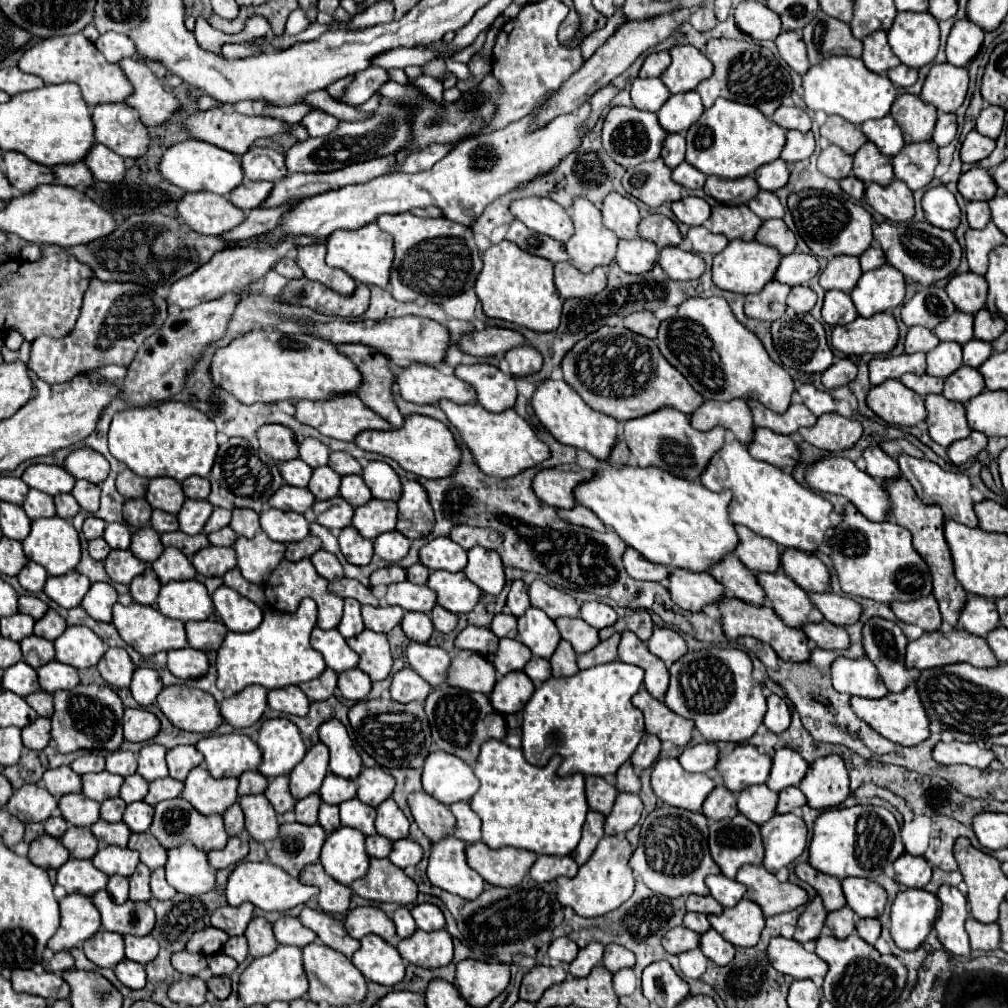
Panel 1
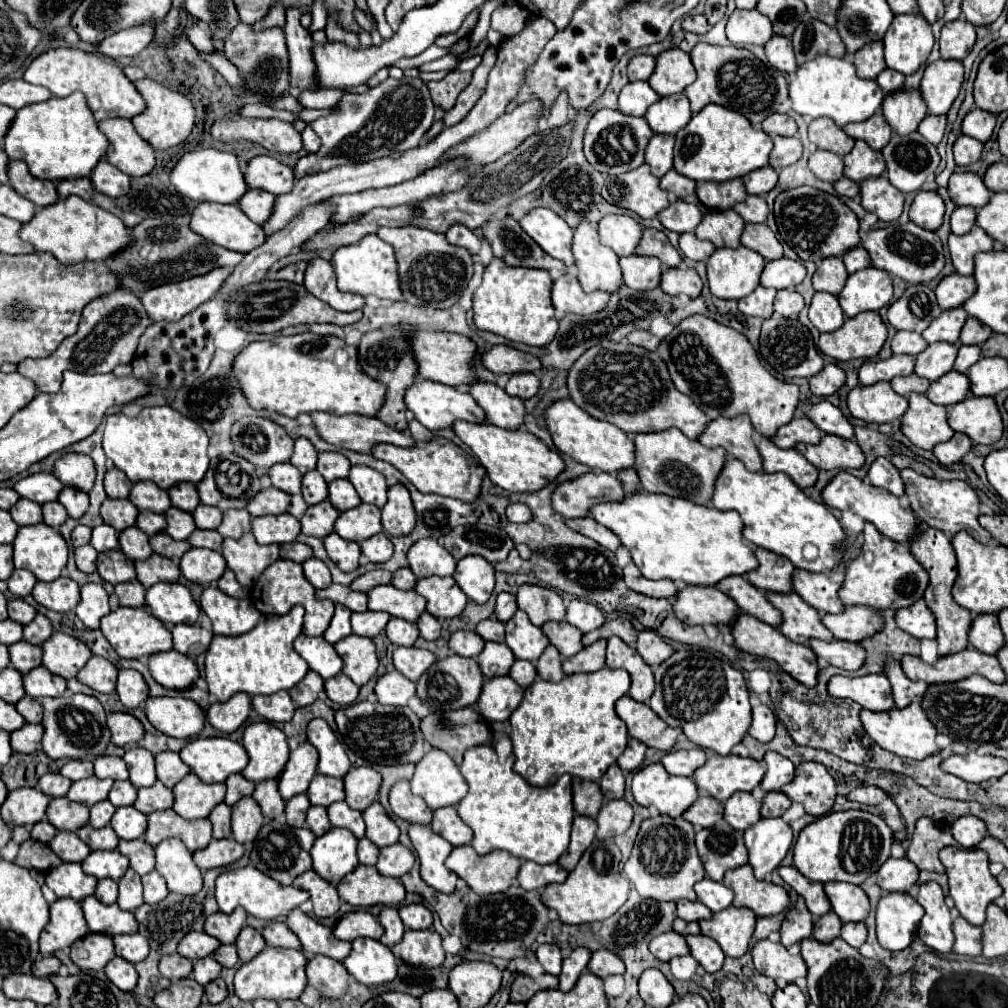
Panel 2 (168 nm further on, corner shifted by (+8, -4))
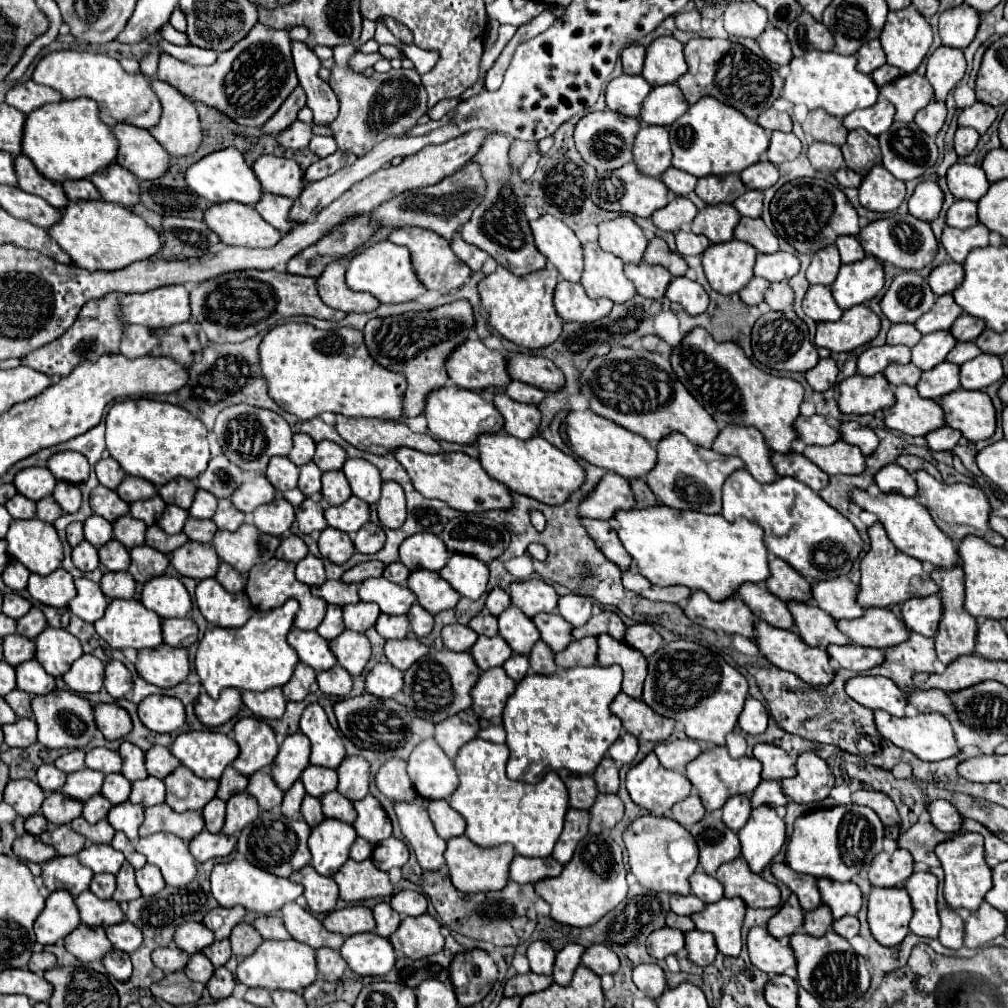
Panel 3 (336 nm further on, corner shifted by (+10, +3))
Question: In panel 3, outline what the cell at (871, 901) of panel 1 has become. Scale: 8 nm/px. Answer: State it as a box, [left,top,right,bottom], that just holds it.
[818,879,862,919]

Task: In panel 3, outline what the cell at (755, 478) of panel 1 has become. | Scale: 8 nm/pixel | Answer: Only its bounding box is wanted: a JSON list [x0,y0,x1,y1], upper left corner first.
[722,469,862,581]

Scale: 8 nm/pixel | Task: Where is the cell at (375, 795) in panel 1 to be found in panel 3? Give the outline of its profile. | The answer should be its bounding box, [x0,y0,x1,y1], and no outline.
[338,757,370,801]

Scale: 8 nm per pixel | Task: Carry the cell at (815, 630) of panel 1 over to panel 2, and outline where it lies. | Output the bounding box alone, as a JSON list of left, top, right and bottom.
[810,640,866,672]

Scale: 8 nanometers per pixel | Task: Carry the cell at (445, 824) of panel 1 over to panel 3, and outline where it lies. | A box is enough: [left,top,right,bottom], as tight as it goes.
[376,759,416,803]

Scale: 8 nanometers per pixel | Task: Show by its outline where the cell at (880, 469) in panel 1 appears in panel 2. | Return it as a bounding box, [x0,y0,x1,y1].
[868,458,904,496]

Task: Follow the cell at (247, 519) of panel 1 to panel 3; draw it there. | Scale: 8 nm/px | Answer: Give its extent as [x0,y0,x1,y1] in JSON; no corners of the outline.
[212,499,244,531]

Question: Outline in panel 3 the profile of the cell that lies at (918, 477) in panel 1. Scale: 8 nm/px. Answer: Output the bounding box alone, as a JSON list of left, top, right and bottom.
[914,471,1006,547]

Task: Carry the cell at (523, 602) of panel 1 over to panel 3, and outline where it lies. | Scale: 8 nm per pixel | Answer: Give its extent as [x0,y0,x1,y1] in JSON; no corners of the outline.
[486,587,510,615]

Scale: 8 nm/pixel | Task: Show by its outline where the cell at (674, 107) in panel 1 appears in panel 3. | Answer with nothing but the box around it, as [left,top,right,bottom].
[642,83,688,127]

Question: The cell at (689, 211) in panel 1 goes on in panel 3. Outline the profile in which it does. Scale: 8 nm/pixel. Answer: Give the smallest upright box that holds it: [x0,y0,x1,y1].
[652,195,698,233]

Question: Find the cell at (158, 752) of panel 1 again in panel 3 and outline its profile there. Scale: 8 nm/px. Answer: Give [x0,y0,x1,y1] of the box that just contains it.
[120,741,148,781]

